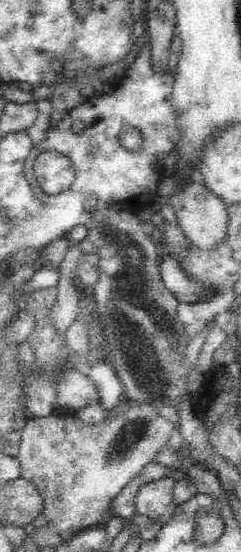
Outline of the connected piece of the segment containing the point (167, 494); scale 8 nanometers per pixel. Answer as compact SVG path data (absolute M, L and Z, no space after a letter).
M170 473L158 481L143 485L135 497L136 513L147 516L161 525L169 521L177 506L173 497L176 485L178 483L173 481Z

